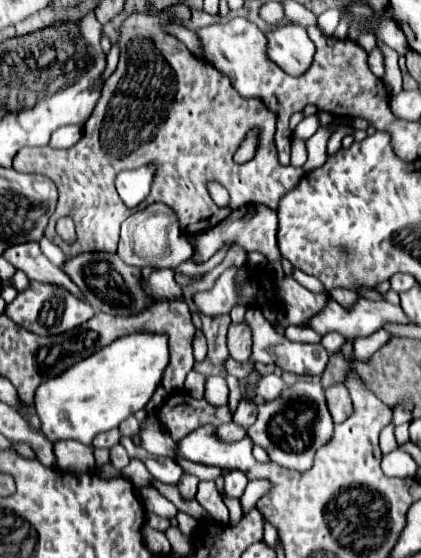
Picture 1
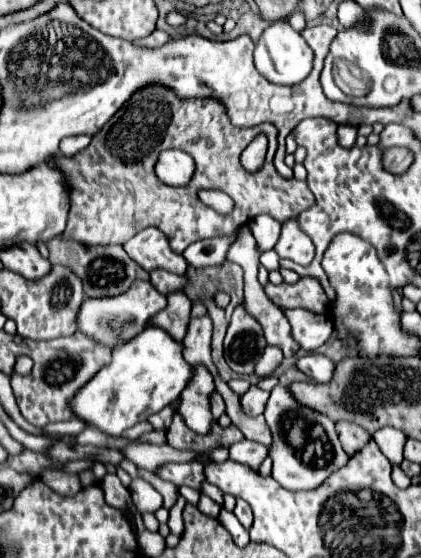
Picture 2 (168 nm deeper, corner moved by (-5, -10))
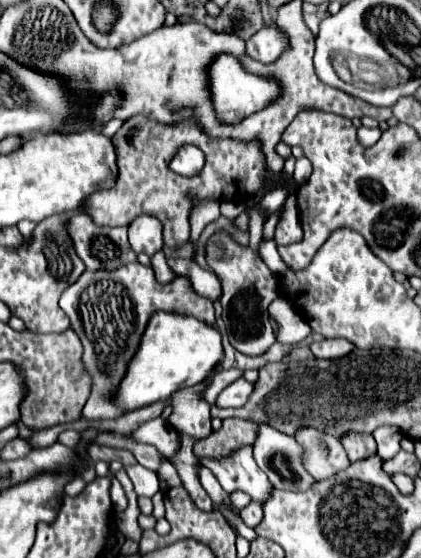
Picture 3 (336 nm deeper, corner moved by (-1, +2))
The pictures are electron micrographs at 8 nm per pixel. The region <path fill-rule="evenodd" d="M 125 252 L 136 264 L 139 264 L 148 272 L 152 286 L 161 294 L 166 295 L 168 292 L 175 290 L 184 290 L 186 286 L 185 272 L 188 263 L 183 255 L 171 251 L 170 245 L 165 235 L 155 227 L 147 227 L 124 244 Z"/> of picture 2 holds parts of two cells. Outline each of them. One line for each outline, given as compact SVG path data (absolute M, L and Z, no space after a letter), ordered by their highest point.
M147 227L124 244L125 252L146 272L165 270L182 276L188 263L183 255L171 251L165 235L155 227Z
M153 270L148 273L152 286L161 294L166 295L168 292L175 290L184 290L186 281L184 276L178 276L165 270Z

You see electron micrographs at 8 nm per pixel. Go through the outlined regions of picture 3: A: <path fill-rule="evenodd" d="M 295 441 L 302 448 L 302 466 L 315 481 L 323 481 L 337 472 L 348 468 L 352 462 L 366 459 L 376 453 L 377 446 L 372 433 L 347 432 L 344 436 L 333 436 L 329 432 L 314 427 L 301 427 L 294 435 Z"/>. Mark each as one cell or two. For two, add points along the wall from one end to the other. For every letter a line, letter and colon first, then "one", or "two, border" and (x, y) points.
A: two, border (340, 437), (340, 443), (351, 462)

